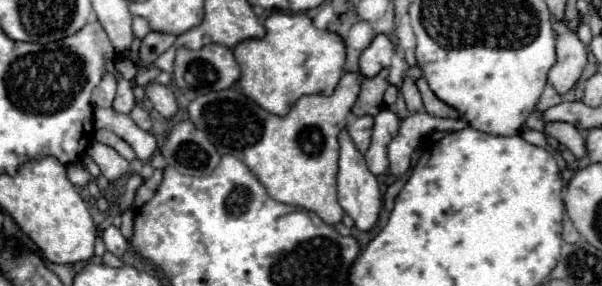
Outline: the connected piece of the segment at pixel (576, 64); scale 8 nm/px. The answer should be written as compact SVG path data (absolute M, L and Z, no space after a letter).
M576 32L558 34L556 40L556 64L548 72L548 82L558 94L566 94L574 88L586 66L586 46L578 40Z

